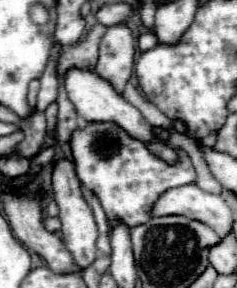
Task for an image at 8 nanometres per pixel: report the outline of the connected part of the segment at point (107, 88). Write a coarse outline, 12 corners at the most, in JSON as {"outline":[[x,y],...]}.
{"outline":[[71,68],[69,100],[89,122],[113,122],[163,162],[177,152],[93,70]]}

